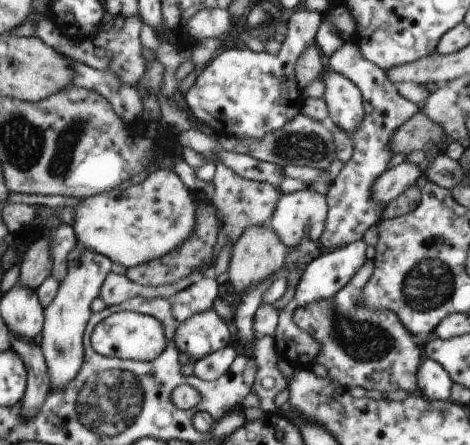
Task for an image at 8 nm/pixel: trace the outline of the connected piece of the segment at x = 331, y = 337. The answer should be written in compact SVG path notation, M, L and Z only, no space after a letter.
M372 259L365 261L359 272L353 274L352 280L348 282L339 292L333 294L331 298L313 300L309 304L293 310L293 324L309 333L319 344L319 352L315 356L314 363L319 363L327 368L327 375L333 382L345 389L353 389L359 386L363 390L377 390L377 392L389 392L391 390L405 390L408 394L417 393L417 378L415 370L419 369L419 354L421 350L409 336L409 330L405 330L404 324L390 310L367 310L359 306L361 290L372 276L372 269L375 264Z

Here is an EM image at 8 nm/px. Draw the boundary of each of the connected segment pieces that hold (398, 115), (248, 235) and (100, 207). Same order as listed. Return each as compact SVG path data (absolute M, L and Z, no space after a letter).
M355 42L343 43L343 46L337 48L329 56L327 63L330 70L341 74L357 87L361 95L361 104L363 104L361 122L350 135L352 154L347 162L343 162L339 173L330 182L327 196L325 196L329 206L328 220L325 221L325 230L318 241L323 248L330 250L358 241L367 228L380 222L385 205L373 202L371 192L369 192L371 184L387 170L387 163L392 157L389 142L392 141L393 133L418 109L415 104L400 94L392 82L389 82L382 68L365 60L359 54L359 48Z
M267 224L264 226L249 226L241 233L240 238L237 238L237 241L232 244L227 269L222 280L233 288L235 294L241 295L243 290L251 288L253 284L259 284L259 282L267 280L269 274L275 274L281 268L288 249L281 242L281 238L277 238L277 234L273 234L273 230L268 228Z
M155 169L141 183L130 185L125 190L113 188L101 194L84 197L74 207L72 229L76 242L81 242L87 250L105 255L105 258L115 264L131 268L171 254L193 234L197 226L198 200L203 200L201 193L189 191L172 170Z

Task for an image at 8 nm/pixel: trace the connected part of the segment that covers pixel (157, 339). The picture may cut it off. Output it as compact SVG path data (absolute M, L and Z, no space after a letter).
M119 311L104 318L91 334L92 349L105 357L151 362L165 348L165 336L159 321L152 316L133 311Z

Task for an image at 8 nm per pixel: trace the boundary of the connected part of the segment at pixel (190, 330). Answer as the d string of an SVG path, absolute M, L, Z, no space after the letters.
M212 309L193 314L176 330L176 346L194 362L212 352L225 348L229 342L229 328Z

